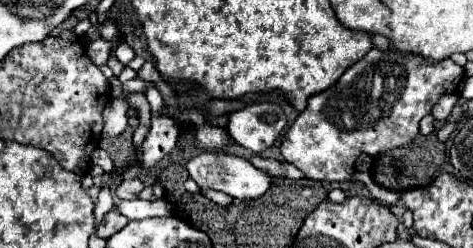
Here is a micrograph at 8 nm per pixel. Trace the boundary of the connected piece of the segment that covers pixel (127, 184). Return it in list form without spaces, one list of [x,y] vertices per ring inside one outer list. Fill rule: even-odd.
[[[125,178],[117,188],[115,188],[115,194],[121,198],[121,200],[133,200],[137,198],[137,194],[143,190],[143,182],[139,182],[137,178]]]

